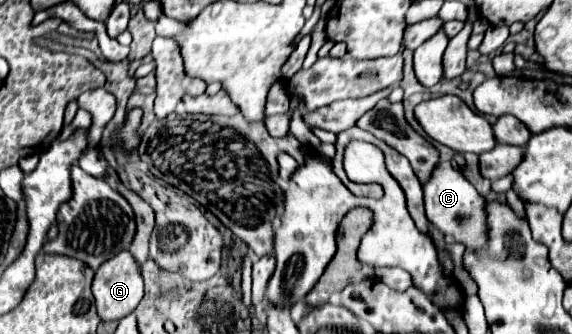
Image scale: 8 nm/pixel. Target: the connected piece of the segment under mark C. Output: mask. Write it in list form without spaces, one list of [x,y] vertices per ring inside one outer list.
[[[440,161],[430,175],[430,181],[422,185],[424,209],[428,221],[438,227],[444,235],[452,235],[458,243],[466,247],[480,249],[486,245],[486,211],[484,197],[474,189],[474,185],[450,165],[450,161]]]

